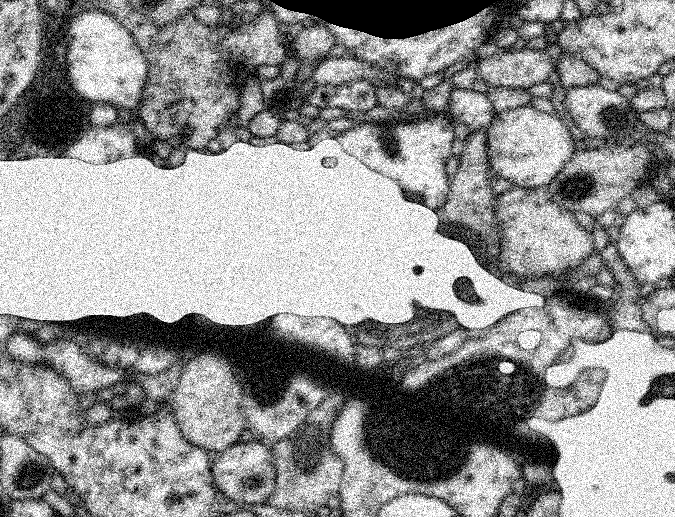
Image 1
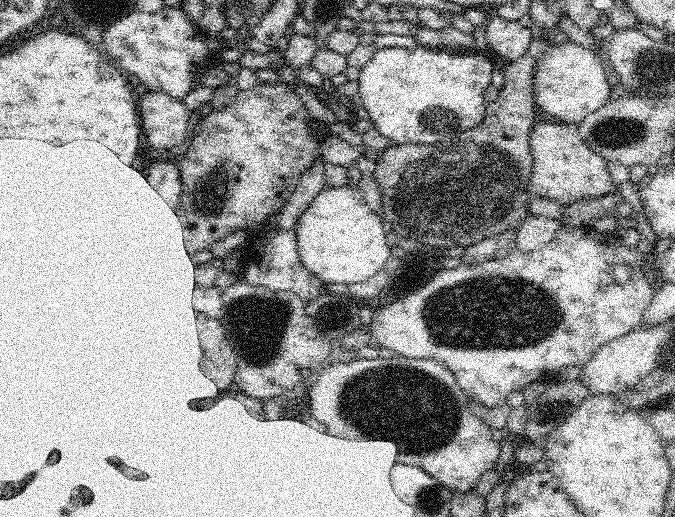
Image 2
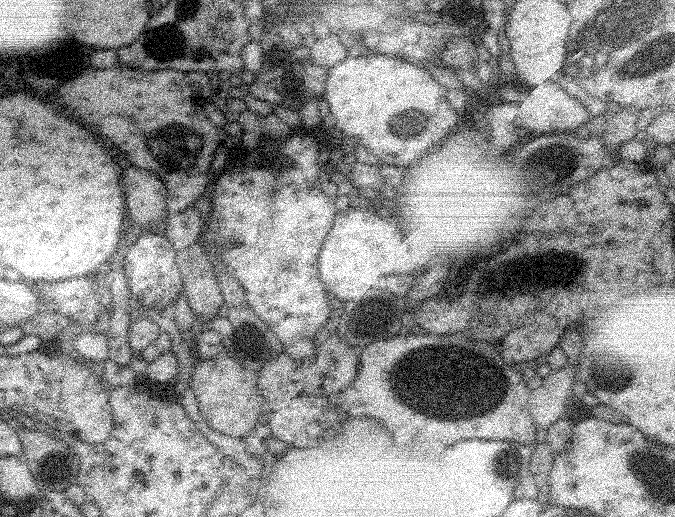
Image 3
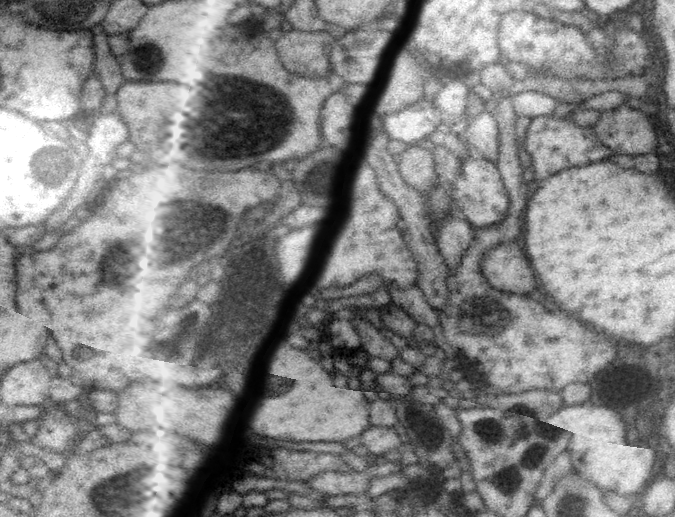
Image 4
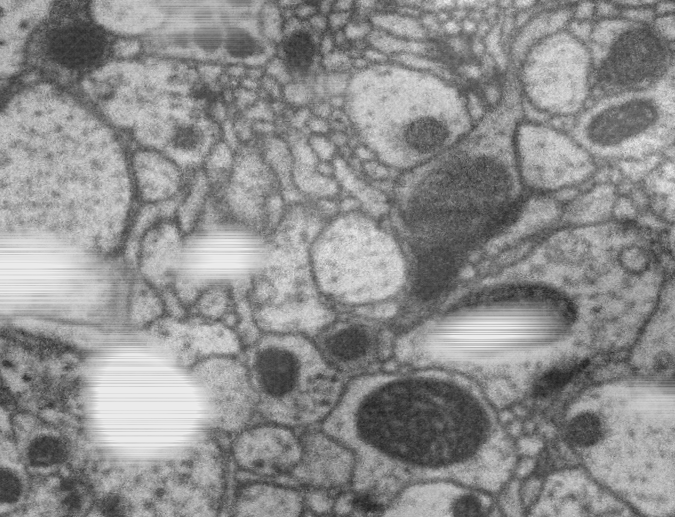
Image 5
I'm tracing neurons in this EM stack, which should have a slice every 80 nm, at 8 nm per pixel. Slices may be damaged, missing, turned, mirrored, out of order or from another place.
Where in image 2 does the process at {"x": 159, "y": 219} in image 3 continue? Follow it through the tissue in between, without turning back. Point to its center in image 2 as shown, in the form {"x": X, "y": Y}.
{"x": 167, "y": 122}

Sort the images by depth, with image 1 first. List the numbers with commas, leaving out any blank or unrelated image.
1, 2, 5, 4, 3

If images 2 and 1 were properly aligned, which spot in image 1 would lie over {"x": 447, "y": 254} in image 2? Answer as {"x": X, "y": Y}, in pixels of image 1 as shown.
{"x": 419, "y": 348}

